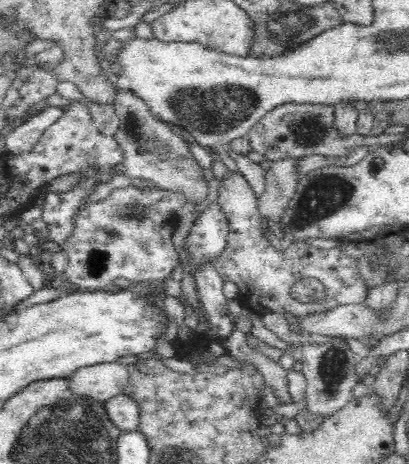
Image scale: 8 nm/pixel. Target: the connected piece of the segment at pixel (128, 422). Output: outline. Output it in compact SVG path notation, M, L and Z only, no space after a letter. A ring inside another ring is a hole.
M121 393L102 403L107 418L121 433L130 433L137 429L139 424L139 410L136 402Z

